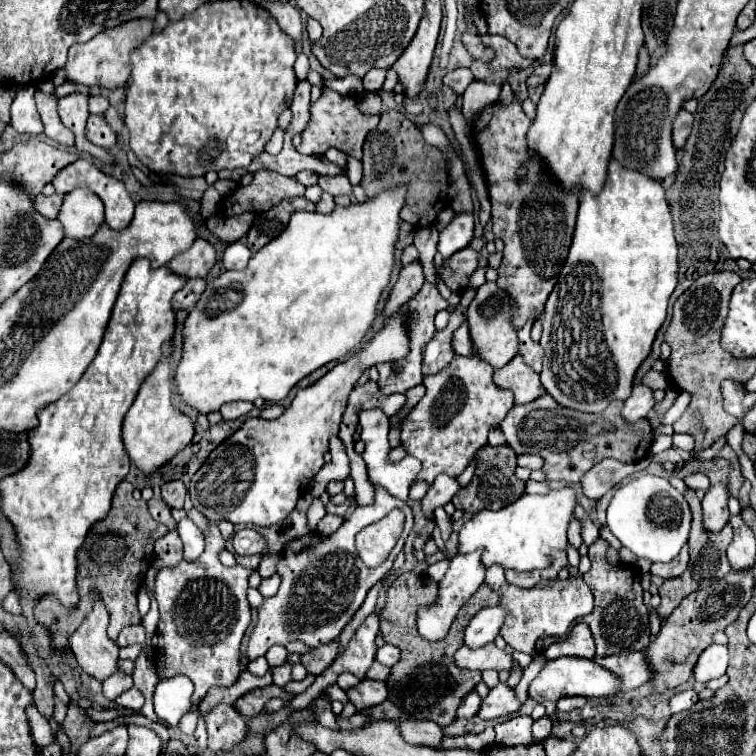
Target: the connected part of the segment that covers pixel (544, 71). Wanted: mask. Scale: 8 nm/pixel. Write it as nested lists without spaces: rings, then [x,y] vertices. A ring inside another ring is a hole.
[[[544,63],[544,65],[538,65],[534,69],[534,73],[528,77],[528,85],[530,87],[536,87],[536,85],[544,85],[550,77],[550,71],[552,71],[552,65],[550,63]]]

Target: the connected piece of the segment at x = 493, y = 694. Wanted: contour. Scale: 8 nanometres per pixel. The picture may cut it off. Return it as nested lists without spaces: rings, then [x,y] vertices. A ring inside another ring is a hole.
[[[498,683],[494,689],[490,689],[488,697],[482,699],[480,707],[480,717],[482,719],[498,719],[498,717],[508,717],[516,713],[522,707],[522,703],[516,697],[516,691],[508,687],[506,683]]]

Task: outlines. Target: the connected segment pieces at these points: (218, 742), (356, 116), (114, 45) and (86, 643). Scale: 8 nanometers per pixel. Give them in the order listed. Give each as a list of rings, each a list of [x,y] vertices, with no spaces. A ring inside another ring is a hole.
[[[218,703],[212,711],[206,713],[204,721],[208,727],[208,749],[212,751],[228,751],[232,745],[244,739],[246,721],[232,705]]]
[[[324,89],[320,99],[314,101],[310,107],[310,121],[308,121],[306,129],[300,133],[302,145],[298,147],[298,151],[306,153],[306,155],[324,155],[326,149],[336,147],[336,149],[344,151],[346,155],[360,159],[364,139],[376,127],[378,127],[378,117],[364,115],[358,109],[358,99],[354,99],[352,95],[340,95],[332,89]]]
[[[140,17],[132,19],[128,23],[122,23],[118,27],[106,29],[88,43],[76,43],[72,45],[72,51],[68,53],[66,61],[66,75],[68,81],[82,83],[82,85],[102,85],[102,87],[122,87],[130,79],[130,51],[132,47],[140,45],[142,39],[152,35],[154,31],[154,19]],[[144,35],[144,37],[140,37]]]
[[[94,595],[94,605],[90,615],[70,635],[70,649],[74,651],[78,665],[98,681],[104,681],[116,673],[118,665],[118,647],[106,635],[108,627],[108,609],[100,595]]]

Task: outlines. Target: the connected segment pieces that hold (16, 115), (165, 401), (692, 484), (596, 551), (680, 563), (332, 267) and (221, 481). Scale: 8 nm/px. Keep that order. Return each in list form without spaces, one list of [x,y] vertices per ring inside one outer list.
[[[30,85],[16,87],[16,97],[12,103],[12,127],[18,133],[26,133],[26,135],[40,135],[44,129],[40,115],[36,111],[34,89]]]
[[[166,355],[152,369],[152,373],[144,379],[130,411],[126,413],[124,429],[122,429],[124,445],[126,445],[126,451],[132,459],[132,463],[144,473],[152,473],[154,469],[158,469],[176,451],[186,447],[194,437],[192,419],[188,415],[184,415],[180,409],[176,409],[174,403],[172,403],[172,389],[174,389],[174,383],[172,383],[172,355]]]
[[[705,473],[689,474],[683,478],[683,481],[688,487],[694,490],[701,489],[706,492],[708,487],[710,487],[710,480]]]
[[[598,539],[590,545],[590,561],[592,569],[584,573],[586,585],[592,589],[592,595],[596,599],[594,611],[584,617],[584,623],[588,623],[594,641],[596,641],[596,655],[608,657],[614,653],[624,651],[640,651],[650,645],[650,613],[646,605],[642,603],[642,587],[640,587],[640,575],[636,567],[632,565],[614,565],[608,561],[608,541]]]
[[[684,547],[680,551],[680,555],[676,559],[672,559],[670,563],[654,563],[652,565],[652,575],[664,577],[664,579],[674,579],[674,577],[682,575],[686,565],[688,565],[688,547]]]
[[[396,185],[396,187],[388,187],[382,189],[378,195],[368,197],[364,203],[350,203],[348,207],[336,205],[330,213],[318,213],[318,211],[294,211],[290,217],[288,227],[284,229],[282,235],[278,235],[276,239],[272,239],[272,243],[264,245],[260,251],[256,251],[248,263],[246,269],[242,271],[224,271],[218,279],[214,279],[206,291],[202,293],[202,299],[190,309],[188,319],[184,323],[184,355],[182,361],[176,369],[176,385],[180,391],[180,397],[196,407],[200,413],[210,413],[220,409],[222,403],[230,403],[230,401],[254,401],[258,397],[266,399],[268,403],[278,403],[282,401],[290,389],[304,379],[306,375],[310,375],[312,371],[320,369],[322,365],[330,363],[330,361],[340,361],[346,359],[358,345],[364,343],[366,333],[370,331],[376,313],[378,313],[378,303],[382,297],[382,291],[388,287],[390,283],[390,275],[392,275],[392,267],[394,267],[394,245],[398,241],[398,233],[400,233],[400,209],[404,207],[404,197],[406,197],[408,187]]]
[[[402,315],[386,319],[382,331],[378,331],[358,355],[340,361],[314,385],[298,389],[296,397],[278,419],[266,421],[248,417],[234,435],[224,439],[224,443],[210,453],[192,477],[188,493],[194,507],[208,519],[226,519],[234,525],[270,527],[284,521],[294,511],[302,487],[322,469],[328,439],[338,435],[348,397],[360,375],[376,363],[396,361],[408,353],[404,323]]]

